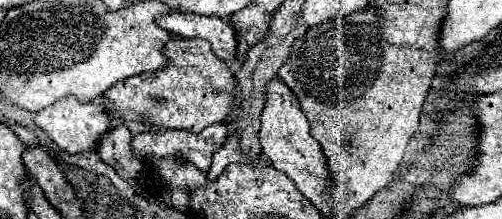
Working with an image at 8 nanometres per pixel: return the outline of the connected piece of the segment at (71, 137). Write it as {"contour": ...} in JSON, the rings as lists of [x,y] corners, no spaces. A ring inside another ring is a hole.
{"contour":[[[75,96],[57,100],[51,104],[51,108],[43,108],[43,112],[37,112],[33,118],[35,126],[41,128],[59,148],[63,148],[69,154],[79,154],[79,152],[95,152],[95,146],[99,144],[99,138],[111,128],[111,120],[107,112],[101,106],[95,106],[91,102],[83,104],[75,100]]]}

